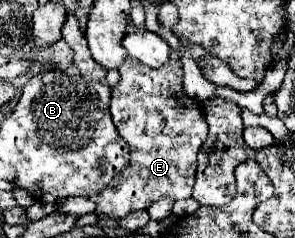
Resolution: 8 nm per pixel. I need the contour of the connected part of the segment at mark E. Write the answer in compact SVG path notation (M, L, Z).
M128 57L118 67L118 71L120 71L120 81L112 89L110 113L120 137L130 147L130 163L118 175L114 175L114 181L110 181L110 185L102 193L94 193L88 197L96 205L94 215L110 219L124 219L134 211L144 211L162 197L170 197L174 201L192 197L192 185L196 179L196 153L208 137L208 125L204 119L204 111L200 109L202 107L200 101L188 97L182 89L184 73L182 73L182 63L178 59L166 61L160 69L152 69Z

